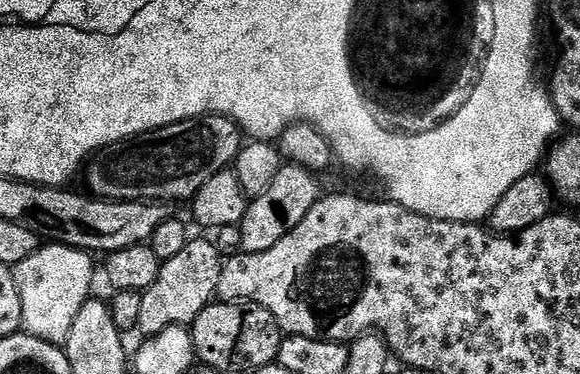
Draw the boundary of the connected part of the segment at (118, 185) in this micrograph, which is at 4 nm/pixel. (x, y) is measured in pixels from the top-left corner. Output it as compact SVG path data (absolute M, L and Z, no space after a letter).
M207 114L205 118L189 118L159 130L150 130L140 134L133 140L117 142L114 146L105 146L101 152L93 155L85 163L85 189L93 197L106 198L110 202L165 202L175 204L193 199L205 182L216 176L216 172L227 169L237 158L244 145L244 135L241 126L230 118L221 118L218 114Z

